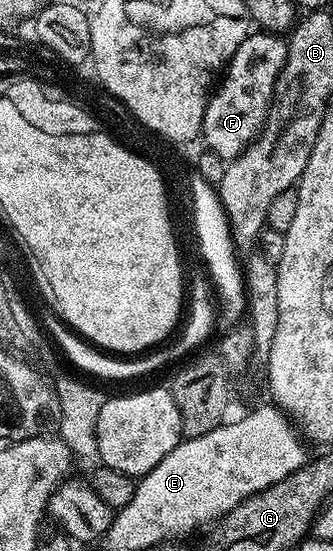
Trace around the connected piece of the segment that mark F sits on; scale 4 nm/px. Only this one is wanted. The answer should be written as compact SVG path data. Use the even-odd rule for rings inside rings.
M260 29L249 33L242 45L238 45L218 86L208 97L202 139L203 142L208 142L206 147L209 152L225 161L231 161L243 154L259 137L264 130L264 124L268 122L268 112L274 102L277 80L286 65L287 57L288 39L280 33L269 33Z

